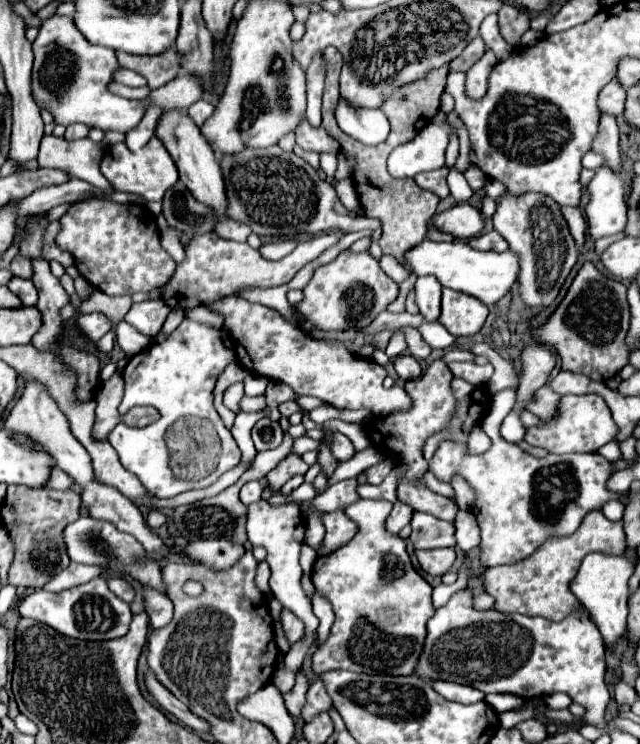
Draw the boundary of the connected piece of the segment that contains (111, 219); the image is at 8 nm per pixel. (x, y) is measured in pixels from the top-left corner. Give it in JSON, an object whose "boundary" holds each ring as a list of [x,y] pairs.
{"boundary":[[[82,200],[74,204],[62,218],[62,230],[56,238],[58,246],[64,250],[70,250],[76,268],[80,274],[98,290],[106,292],[108,296],[124,296],[124,294],[134,294],[134,292],[148,292],[156,286],[164,286],[174,270],[176,262],[170,258],[170,254],[160,246],[160,230],[156,226],[154,214],[140,206],[140,204],[116,204],[112,200]]]}

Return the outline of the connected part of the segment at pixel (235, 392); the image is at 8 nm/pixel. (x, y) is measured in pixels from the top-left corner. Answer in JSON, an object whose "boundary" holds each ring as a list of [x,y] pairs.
{"boundary":[[[238,382],[238,384],[232,384],[226,392],[224,392],[224,404],[232,410],[232,412],[238,412],[240,410],[240,400],[244,396],[244,384]]]}

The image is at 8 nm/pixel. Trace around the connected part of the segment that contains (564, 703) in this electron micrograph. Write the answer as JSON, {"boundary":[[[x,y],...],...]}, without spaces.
{"boundary":[[[555,693],[552,695],[545,696],[544,700],[547,706],[554,710],[568,708],[572,703],[571,698],[564,693]]]}

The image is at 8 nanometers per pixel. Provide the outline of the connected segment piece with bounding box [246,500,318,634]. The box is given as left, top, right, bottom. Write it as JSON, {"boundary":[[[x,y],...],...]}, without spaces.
{"boundary":[[[260,500],[260,502],[254,502],[248,506],[246,534],[254,546],[264,546],[268,550],[266,562],[270,564],[270,570],[272,570],[272,576],[270,576],[272,594],[284,608],[292,610],[306,624],[306,634],[310,634],[318,628],[318,618],[314,616],[310,598],[306,596],[306,592],[300,584],[300,580],[302,580],[300,548],[304,546],[304,532],[306,532],[306,520],[300,512],[300,506],[296,506],[296,504],[270,506],[266,500]]]}

